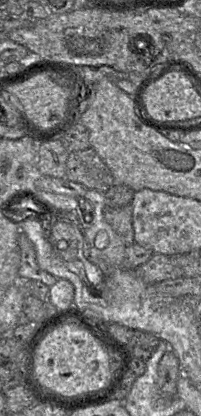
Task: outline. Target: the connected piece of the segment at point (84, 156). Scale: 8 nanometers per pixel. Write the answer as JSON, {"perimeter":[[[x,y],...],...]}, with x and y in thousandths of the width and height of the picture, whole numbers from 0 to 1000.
{"perimeter":[[[453,353],[343,365],[323,425],[433,454],[483,457],[502,464],[522,464],[567,445],[567,430],[542,406]]]}

